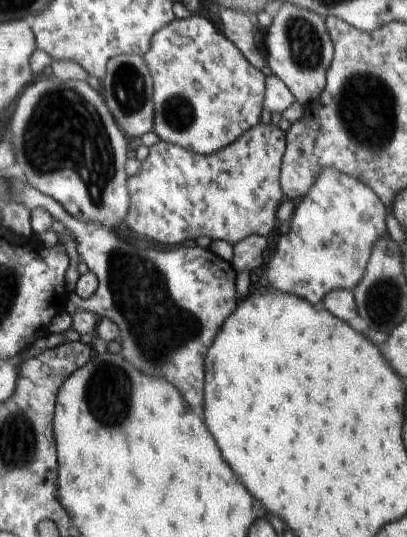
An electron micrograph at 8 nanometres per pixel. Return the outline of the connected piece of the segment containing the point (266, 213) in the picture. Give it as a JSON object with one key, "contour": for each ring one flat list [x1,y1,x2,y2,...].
{"contour":[[260,122,230,147,202,156,165,141,150,147,150,155,141,162,140,173,128,178,130,210,124,218,124,227,138,237,154,239,166,246,183,246,184,242,208,236,212,240,226,240,236,244,246,236,268,236,276,224,276,214,285,200,281,190,280,174,287,139,279,127]]}

